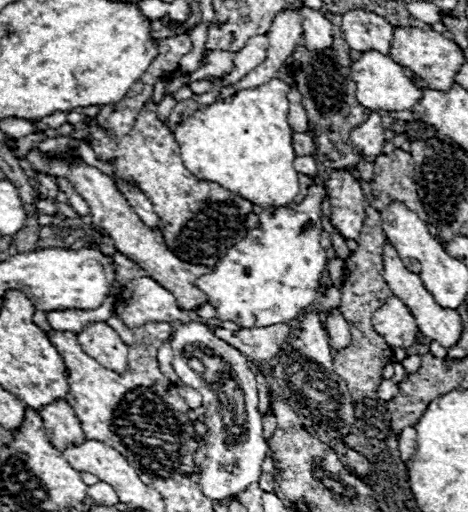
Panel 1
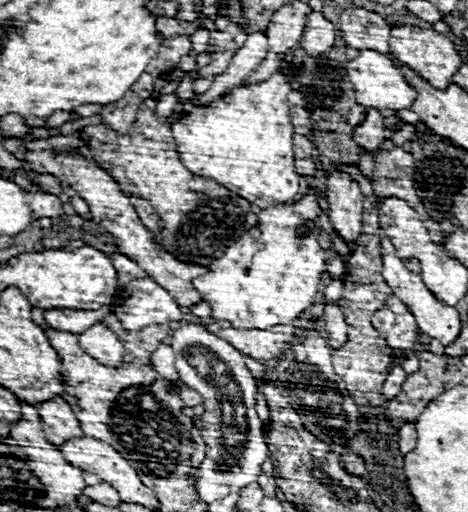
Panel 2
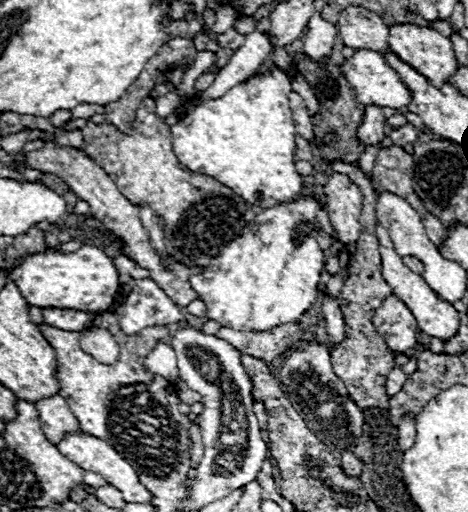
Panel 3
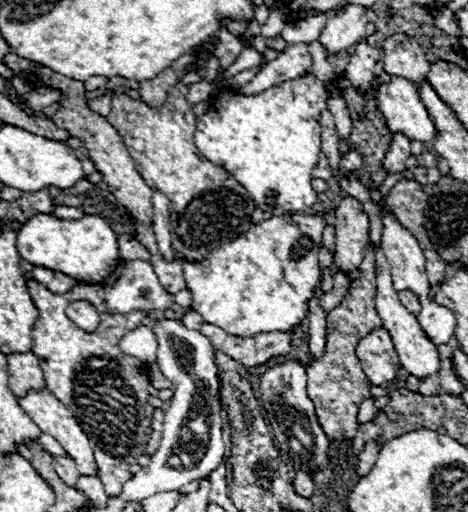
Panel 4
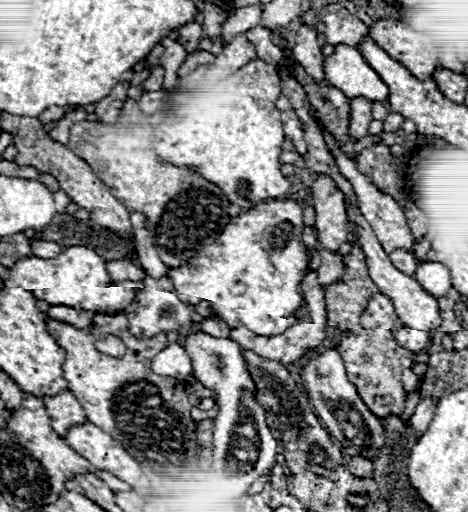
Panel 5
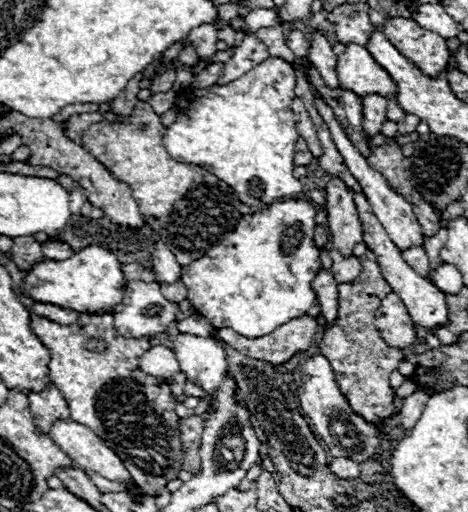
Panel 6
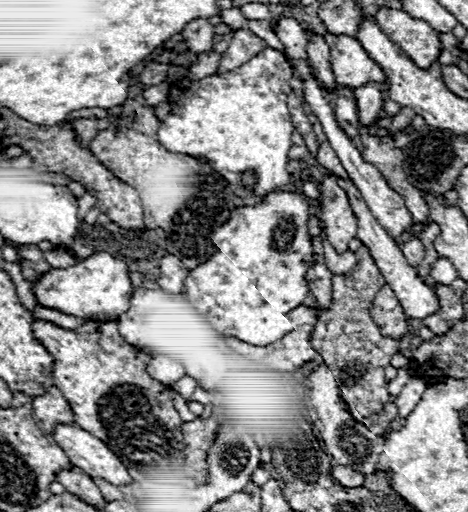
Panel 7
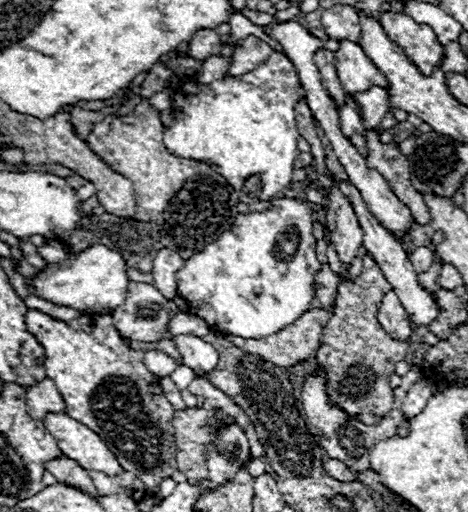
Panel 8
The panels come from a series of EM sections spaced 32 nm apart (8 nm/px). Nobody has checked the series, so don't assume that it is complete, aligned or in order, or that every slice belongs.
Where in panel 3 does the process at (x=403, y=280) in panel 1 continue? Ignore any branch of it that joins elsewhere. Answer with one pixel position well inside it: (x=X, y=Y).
(x=437, y=318)

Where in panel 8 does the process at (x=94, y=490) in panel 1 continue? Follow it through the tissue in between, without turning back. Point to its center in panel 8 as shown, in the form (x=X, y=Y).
(x=118, y=507)

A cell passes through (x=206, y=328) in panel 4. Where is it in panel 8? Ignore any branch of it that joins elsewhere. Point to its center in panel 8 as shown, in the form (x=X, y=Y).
(x=298, y=343)

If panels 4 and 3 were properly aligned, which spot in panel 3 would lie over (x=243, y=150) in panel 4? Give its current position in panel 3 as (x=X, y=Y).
(x=221, y=150)

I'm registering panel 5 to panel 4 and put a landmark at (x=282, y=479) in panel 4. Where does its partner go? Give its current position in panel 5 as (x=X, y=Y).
(x=340, y=464)

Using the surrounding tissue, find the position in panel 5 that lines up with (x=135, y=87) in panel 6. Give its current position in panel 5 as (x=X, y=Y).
(x=122, y=87)

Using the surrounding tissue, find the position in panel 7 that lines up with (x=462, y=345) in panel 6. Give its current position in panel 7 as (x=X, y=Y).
(x=456, y=338)

